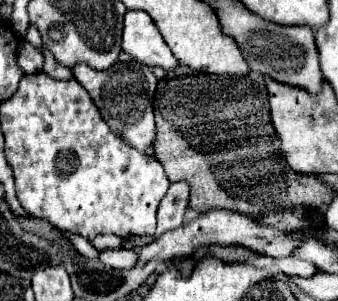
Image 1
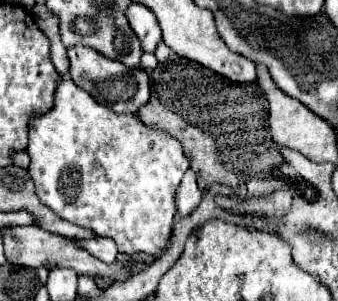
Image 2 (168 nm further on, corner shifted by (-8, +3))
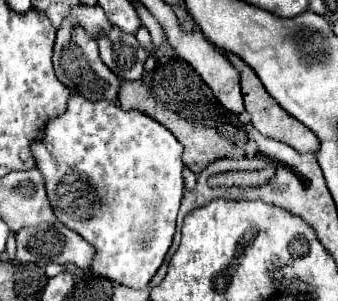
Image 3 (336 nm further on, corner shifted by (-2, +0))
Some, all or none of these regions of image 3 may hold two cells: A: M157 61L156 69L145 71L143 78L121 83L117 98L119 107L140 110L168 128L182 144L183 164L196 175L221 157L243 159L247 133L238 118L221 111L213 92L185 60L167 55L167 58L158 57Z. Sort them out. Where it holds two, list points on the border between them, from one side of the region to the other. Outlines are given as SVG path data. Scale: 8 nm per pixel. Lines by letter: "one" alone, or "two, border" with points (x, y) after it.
A: one

